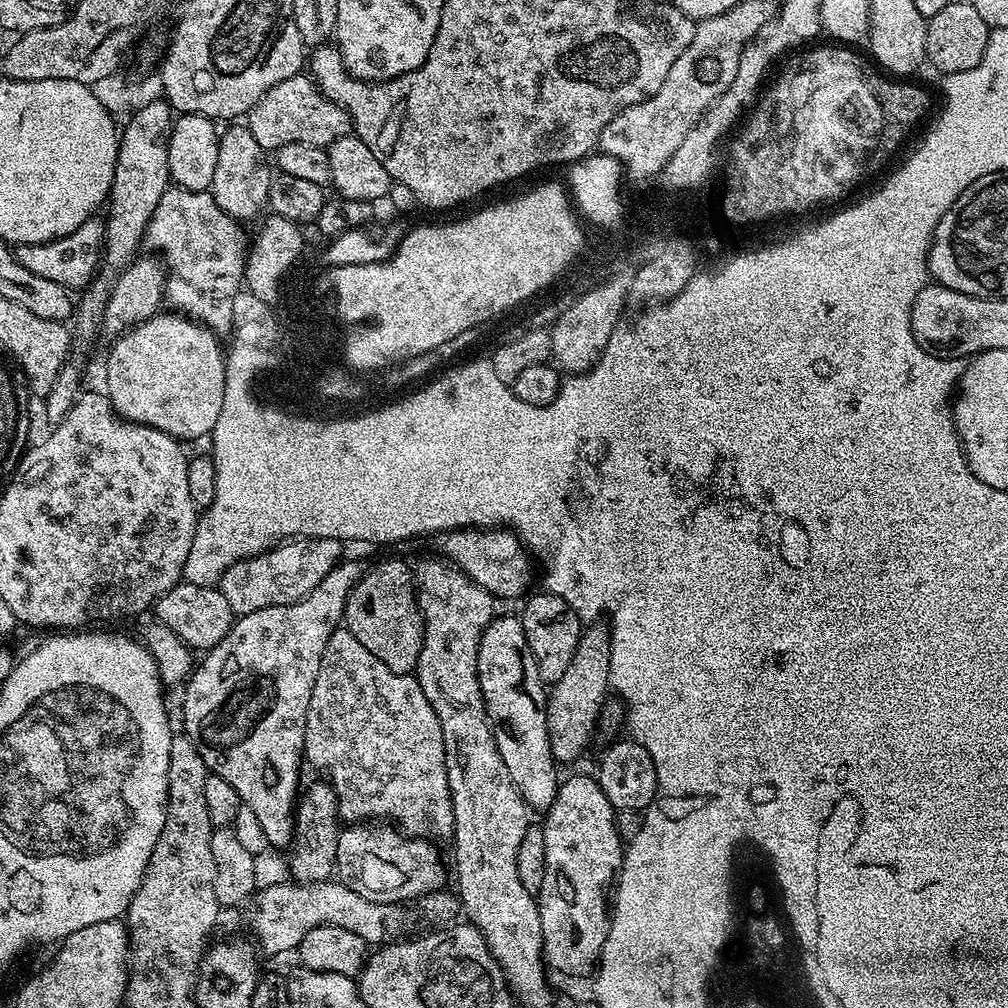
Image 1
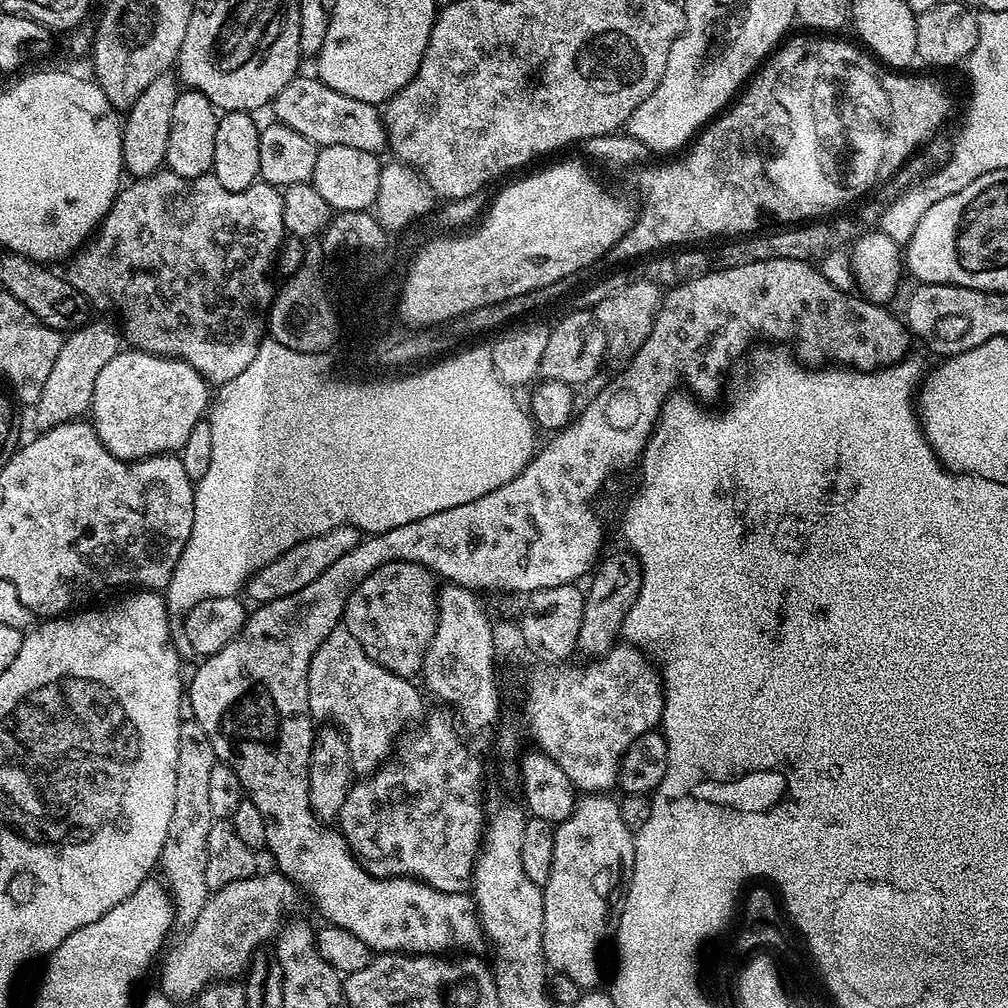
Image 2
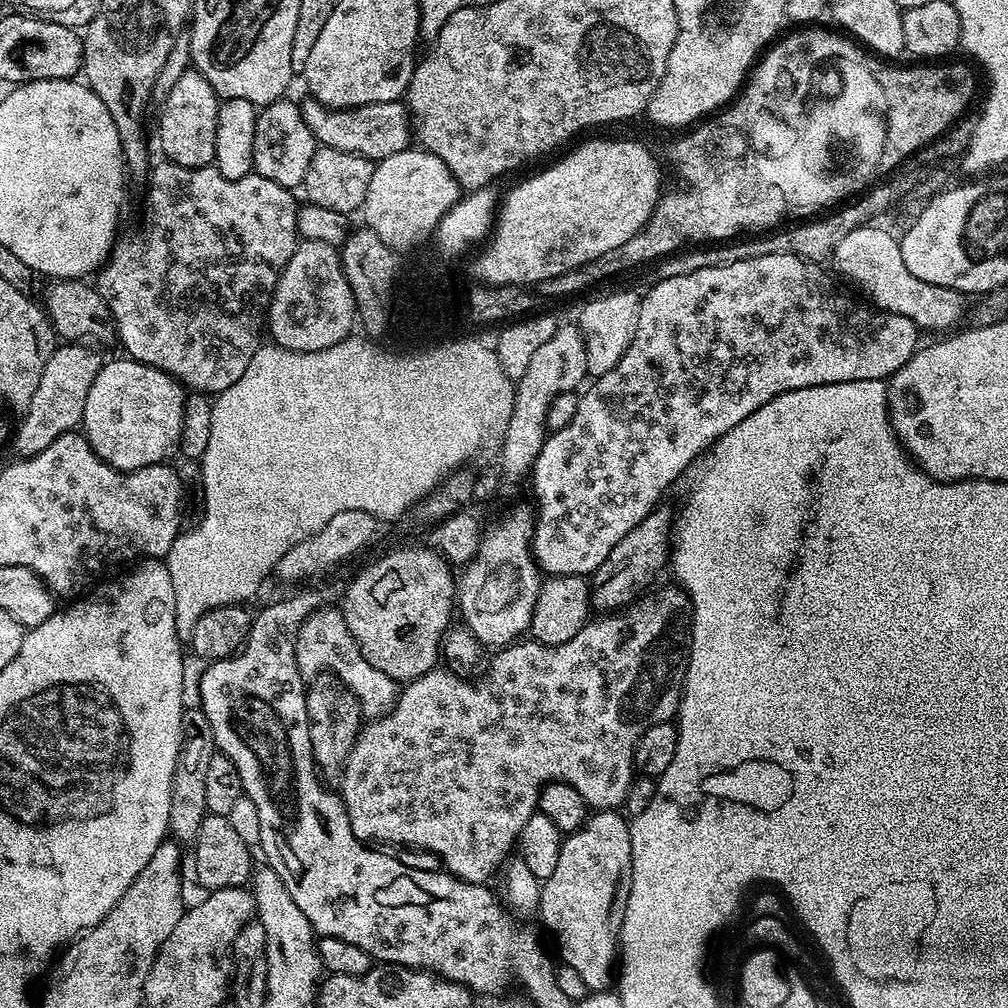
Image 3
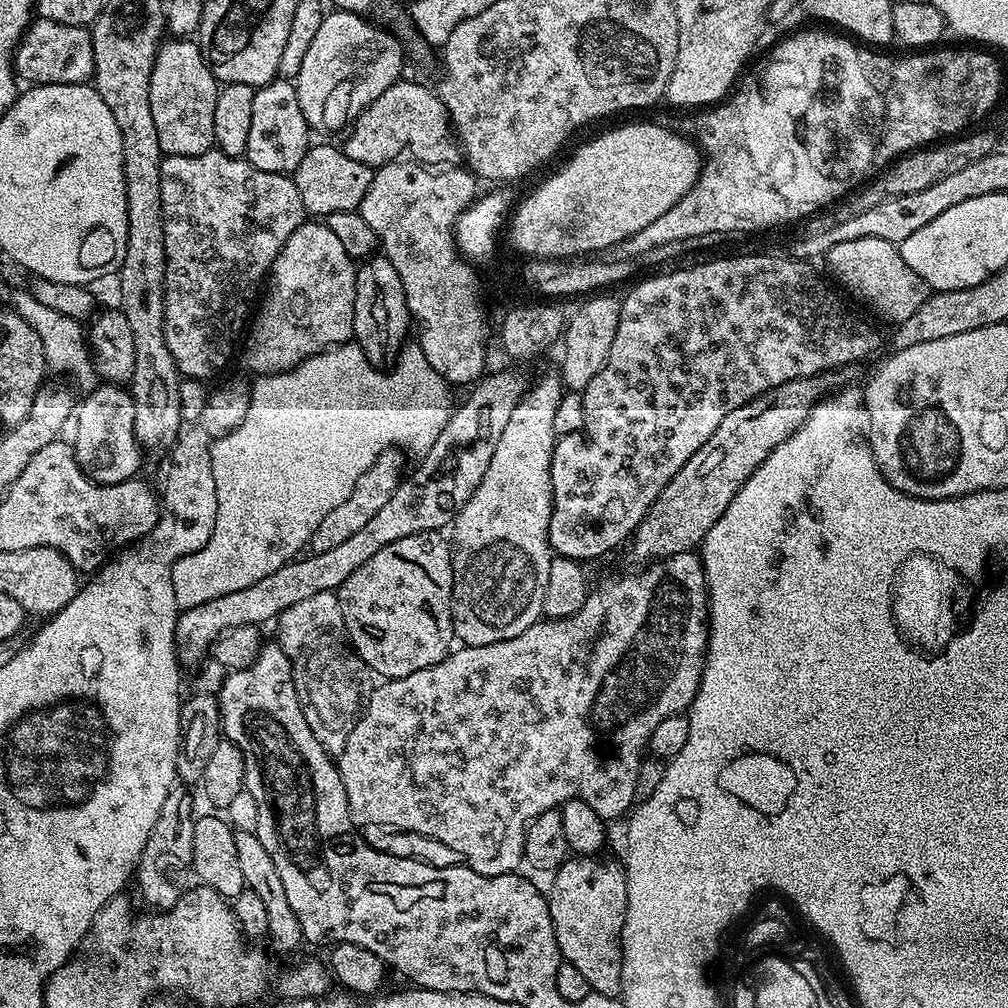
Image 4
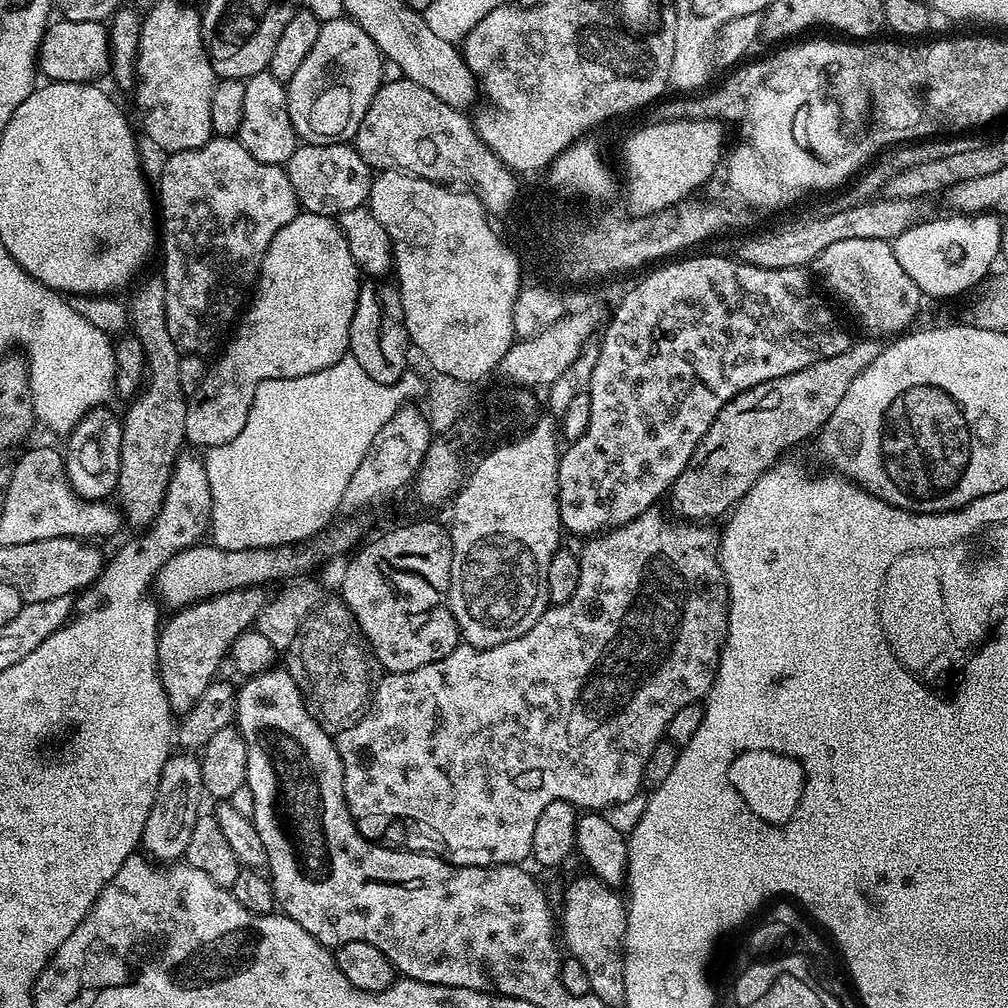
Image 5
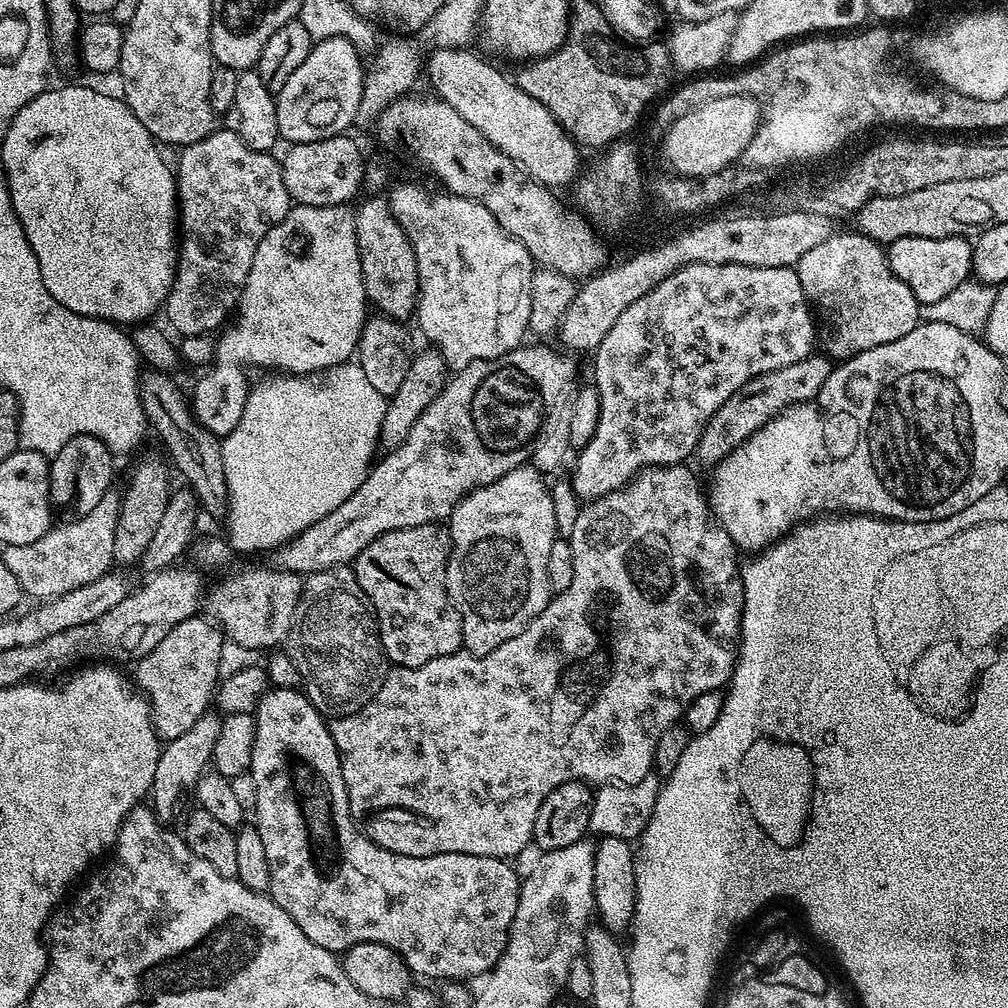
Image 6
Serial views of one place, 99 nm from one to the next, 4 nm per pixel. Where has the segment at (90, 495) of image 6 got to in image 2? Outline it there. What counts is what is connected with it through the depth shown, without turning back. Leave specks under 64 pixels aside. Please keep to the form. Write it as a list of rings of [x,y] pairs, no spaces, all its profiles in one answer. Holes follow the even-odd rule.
[[[121,350],[114,358],[110,358],[110,362],[106,362],[106,366],[102,366],[102,370],[98,370],[98,378],[94,378],[90,423],[102,446],[106,446],[110,454],[125,462],[145,460],[147,456],[179,453],[195,424],[205,419],[209,408],[210,385],[202,378],[202,374],[198,374],[198,370],[194,370],[194,366],[175,360],[173,356]]]

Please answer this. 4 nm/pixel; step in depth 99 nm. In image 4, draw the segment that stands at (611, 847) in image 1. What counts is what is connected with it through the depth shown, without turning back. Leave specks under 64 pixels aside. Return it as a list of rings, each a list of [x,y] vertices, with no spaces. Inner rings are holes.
[[[579,854],[573,855],[571,858],[565,860],[562,867],[556,869],[552,880],[552,892],[547,893],[548,909],[550,910],[550,918],[554,922],[554,934],[556,935],[556,945],[560,948],[560,955],[570,965],[574,966],[587,980],[591,991],[597,996],[604,997],[619,997],[623,988],[621,986],[622,962],[624,957],[620,950],[620,939],[622,938],[622,930],[626,922],[626,910],[628,909],[628,877],[621,865],[616,864],[612,860],[600,860],[604,858],[597,858],[596,856],[581,856]]]

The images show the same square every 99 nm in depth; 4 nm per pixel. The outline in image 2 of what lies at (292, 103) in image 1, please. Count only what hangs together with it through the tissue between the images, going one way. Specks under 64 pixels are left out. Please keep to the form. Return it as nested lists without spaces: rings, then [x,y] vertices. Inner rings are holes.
[[[298,74],[276,95],[270,105],[275,119],[281,124],[298,130],[302,138],[320,148],[326,146],[354,146],[354,150],[383,153],[386,148],[386,129],[382,112],[375,104],[358,102],[358,98],[346,98],[338,90],[330,90],[315,75]]]

